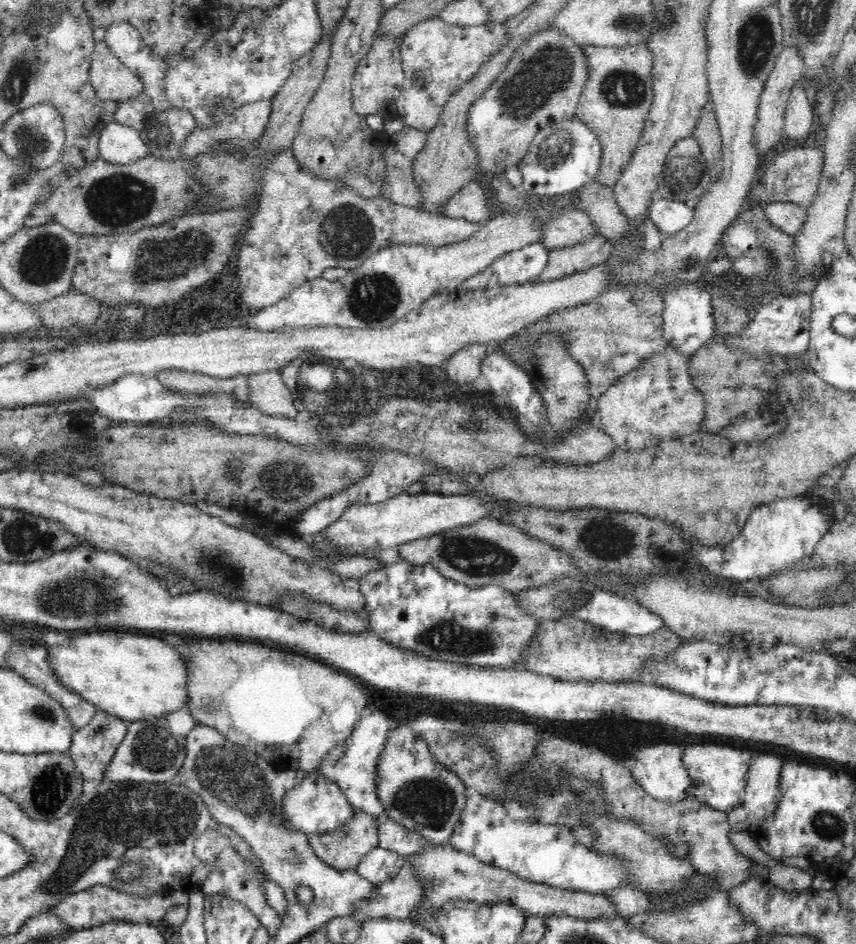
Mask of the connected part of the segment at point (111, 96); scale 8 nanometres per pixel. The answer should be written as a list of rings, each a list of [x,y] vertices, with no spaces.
[[[104,41],[96,43],[91,54],[91,65],[89,68],[90,84],[102,100],[122,101],[144,93],[141,76],[136,76],[120,59],[110,51],[110,47]]]

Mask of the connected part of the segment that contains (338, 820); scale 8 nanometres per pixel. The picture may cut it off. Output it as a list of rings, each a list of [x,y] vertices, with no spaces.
[[[320,769],[311,771],[296,788],[290,789],[284,795],[282,804],[284,813],[281,818],[284,819],[284,825],[288,829],[304,832],[307,836],[335,832],[337,828],[344,827],[356,812],[342,790],[334,782],[328,781]]]

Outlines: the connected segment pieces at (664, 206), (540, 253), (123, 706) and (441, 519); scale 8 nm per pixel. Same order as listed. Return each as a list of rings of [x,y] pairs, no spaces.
[[[653,197],[648,208],[648,217],[665,239],[674,236],[692,222],[695,207],[674,198]]]
[[[542,242],[506,252],[476,276],[467,278],[461,287],[472,291],[532,282],[546,268],[548,255],[549,251]]]
[[[136,634],[76,635],[68,646],[48,645],[47,660],[56,678],[71,692],[128,722],[176,712],[188,700],[186,659],[178,646],[170,646],[160,638]]]
[[[404,492],[383,503],[350,505],[344,514],[340,515],[340,518],[323,530],[323,535],[337,548],[362,547],[373,552],[380,548],[392,548],[392,546],[398,546],[414,539],[426,538],[448,529],[467,527],[486,517],[499,518],[502,513],[515,511],[520,507],[526,507],[526,505],[509,502],[509,500],[495,500],[483,492],[481,496],[475,494],[442,496],[424,492],[416,494]]]

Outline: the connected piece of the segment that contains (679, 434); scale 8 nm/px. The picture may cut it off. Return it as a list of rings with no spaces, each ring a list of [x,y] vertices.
[[[667,345],[662,352],[648,358],[647,362],[636,371],[624,376],[612,386],[598,401],[595,410],[595,422],[599,429],[611,436],[618,449],[626,452],[642,452],[653,448],[666,440],[677,440],[699,432],[705,417],[705,398],[694,388],[689,376],[689,361],[676,348]]]

